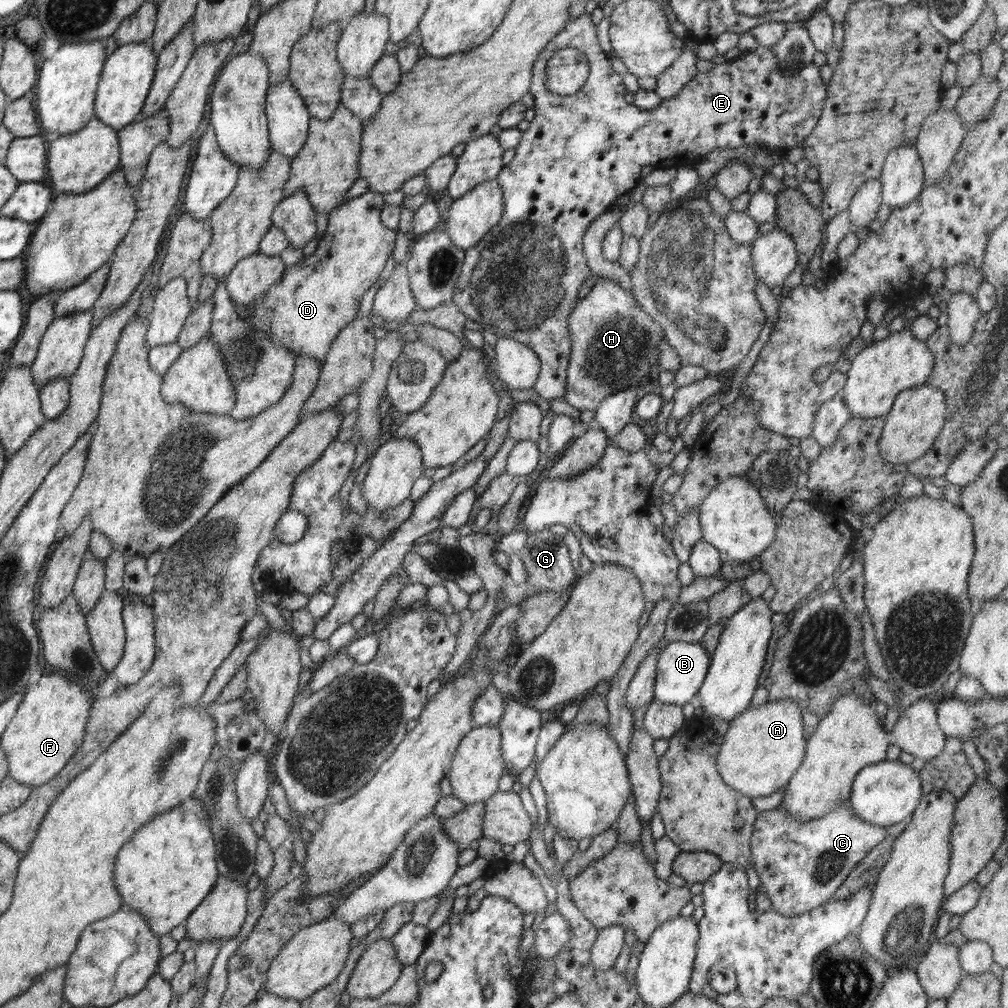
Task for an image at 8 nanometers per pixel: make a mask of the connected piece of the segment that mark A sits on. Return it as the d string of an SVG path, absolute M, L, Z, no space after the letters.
M785 698L777 701L766 701L757 707L751 706L729 722L727 733L722 736L717 769L722 780L735 791L741 792L750 799L768 796L785 787L805 757L807 738L805 737L801 708L796 701Z

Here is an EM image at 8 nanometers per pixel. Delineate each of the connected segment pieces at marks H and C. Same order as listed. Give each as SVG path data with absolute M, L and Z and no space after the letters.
M600 277L572 309L568 328L571 353L564 400L579 411L594 411L606 399L632 385L649 383L648 373L659 362L663 329L615 280Z
M849 800L828 811L824 816L814 817L803 823L799 823L799 820L789 815L784 803L780 803L771 811L759 812L753 824L753 833L749 842L752 863L760 876L760 886L757 891L766 894L772 901L772 908L780 912L780 915L794 917L814 910L832 900L832 896L844 883L848 874L852 873L852 869L856 869L856 865L866 857L869 851L872 851L872 848L880 844L887 836L898 837L910 821L911 817L905 818L898 824L886 828L865 823L856 816Z

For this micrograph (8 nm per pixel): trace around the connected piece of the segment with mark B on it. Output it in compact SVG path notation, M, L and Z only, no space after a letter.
M682 641L669 642L658 655L655 691L653 698L660 702L683 706L695 702L696 696L705 679L711 658L699 643Z

